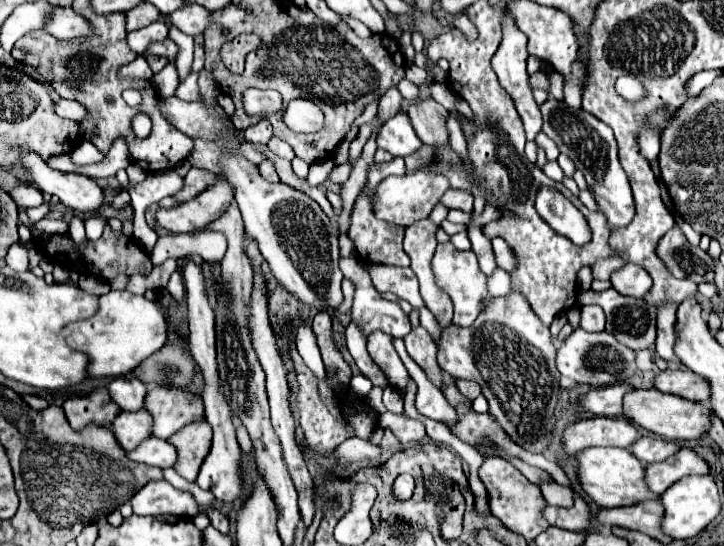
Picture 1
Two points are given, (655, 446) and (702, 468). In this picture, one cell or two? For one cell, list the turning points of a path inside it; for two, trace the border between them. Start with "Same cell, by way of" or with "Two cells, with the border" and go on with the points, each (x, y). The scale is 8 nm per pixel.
Two cells, with the border (646, 464), (653, 464), (658, 463), (659, 461), (667, 460), (668, 458), (671, 458), (677, 451), (680, 451), (680, 448), (682, 446)

